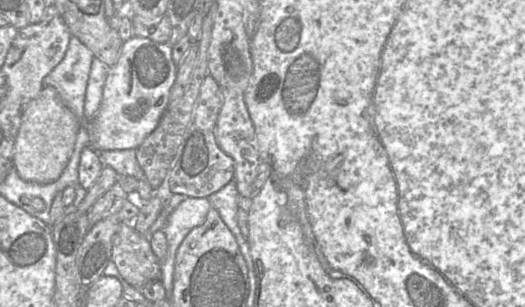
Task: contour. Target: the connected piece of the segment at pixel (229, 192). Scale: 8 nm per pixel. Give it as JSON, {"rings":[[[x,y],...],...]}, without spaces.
{"rings":[[[231,180],[219,191],[207,197],[212,207],[214,207],[227,225],[230,231],[235,236],[240,247],[242,255],[246,261],[249,274],[250,290],[252,285],[256,283],[256,274],[254,272],[254,263],[250,255],[249,245],[247,240],[243,237],[238,225],[238,209],[240,194],[238,193],[235,180]]]}

